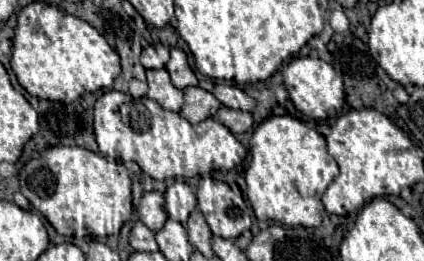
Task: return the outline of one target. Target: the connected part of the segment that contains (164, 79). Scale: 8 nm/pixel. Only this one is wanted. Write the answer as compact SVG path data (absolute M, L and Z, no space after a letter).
M165 68L161 70L147 70L147 84L149 84L149 92L147 98L159 102L165 110L171 112L181 112L183 108L183 92L177 90Z

